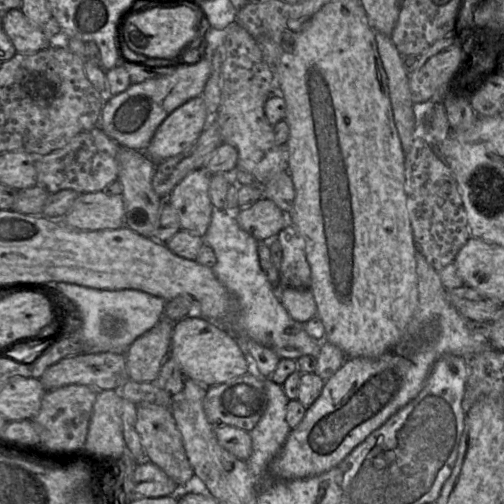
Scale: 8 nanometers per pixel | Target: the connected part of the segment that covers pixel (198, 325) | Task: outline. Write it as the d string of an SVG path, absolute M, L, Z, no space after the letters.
M187 316L174 324L169 354L180 365L185 378L205 387L229 382L253 369L235 336L219 323L201 317Z

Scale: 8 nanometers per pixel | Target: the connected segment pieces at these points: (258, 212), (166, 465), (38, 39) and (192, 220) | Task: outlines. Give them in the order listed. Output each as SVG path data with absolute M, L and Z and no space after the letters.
M265 197L233 213L239 226L257 241L277 237L277 234L288 223L288 215L272 200Z
M139 403L136 414L136 431L139 435L144 457L164 471L182 488L193 476L180 431L169 407L156 403Z
M12 9L3 18L3 28L17 53L36 53L54 41L35 26L20 9Z
M198 168L183 178L164 200L178 213L181 229L203 237L210 225L214 207L209 197L212 175Z

